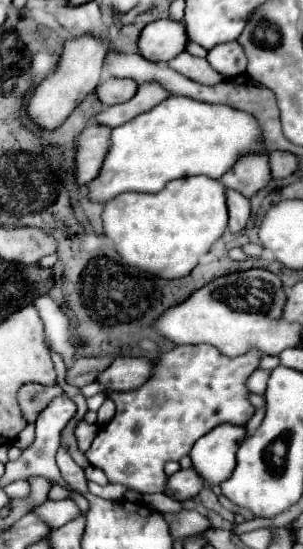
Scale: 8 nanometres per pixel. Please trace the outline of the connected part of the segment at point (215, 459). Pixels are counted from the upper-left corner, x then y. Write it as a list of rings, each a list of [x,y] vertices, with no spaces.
[[[221,423],[203,435],[191,449],[193,467],[209,485],[219,485],[231,477],[237,461],[235,453],[247,437],[245,425]]]

